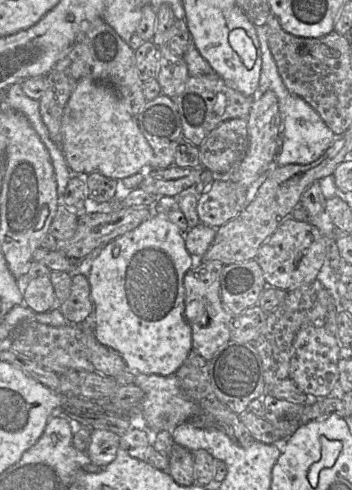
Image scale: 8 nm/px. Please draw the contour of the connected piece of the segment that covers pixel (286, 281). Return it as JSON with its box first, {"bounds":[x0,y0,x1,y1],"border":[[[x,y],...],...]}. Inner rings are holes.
{"bounds":[255,217,325,290],"border":[[[286,217],[259,247],[255,260],[263,271],[266,286],[290,290],[317,279],[325,262],[324,236],[308,221]]]}

